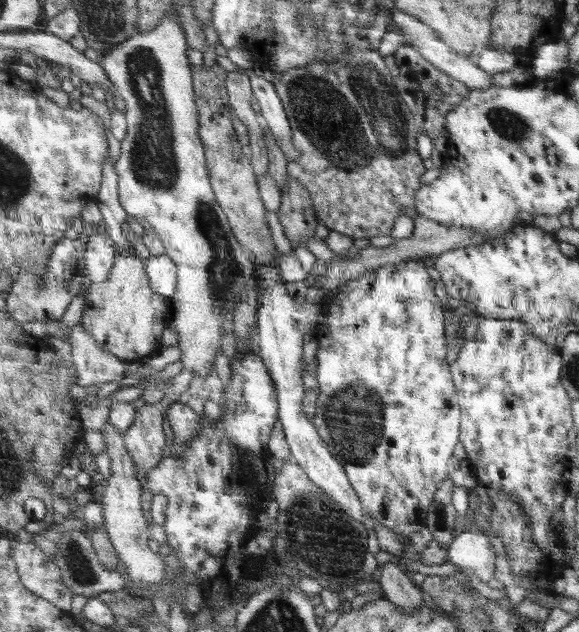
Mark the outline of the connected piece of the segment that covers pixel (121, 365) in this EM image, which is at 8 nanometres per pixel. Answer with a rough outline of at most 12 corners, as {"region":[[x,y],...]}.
{"region":[[82,325],[70,344],[78,385],[127,377],[128,361],[102,349]]}

